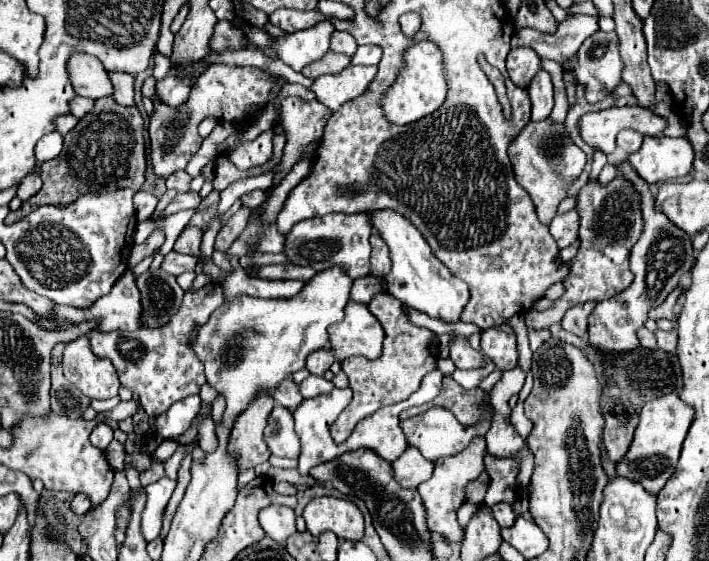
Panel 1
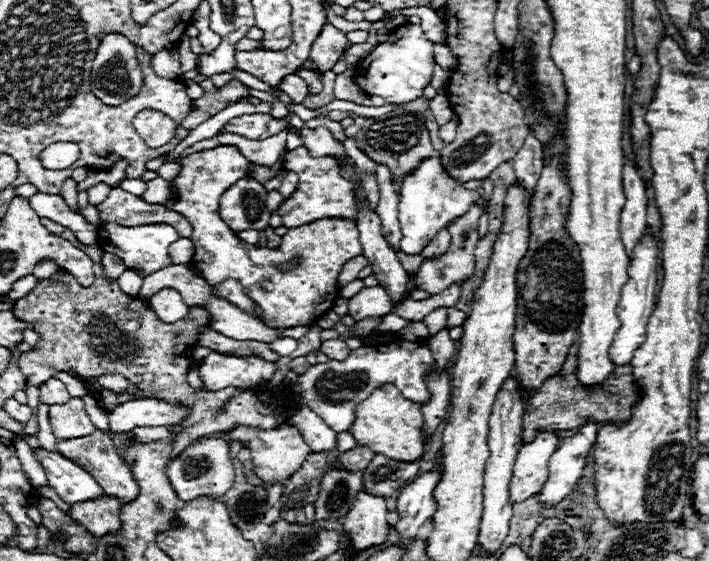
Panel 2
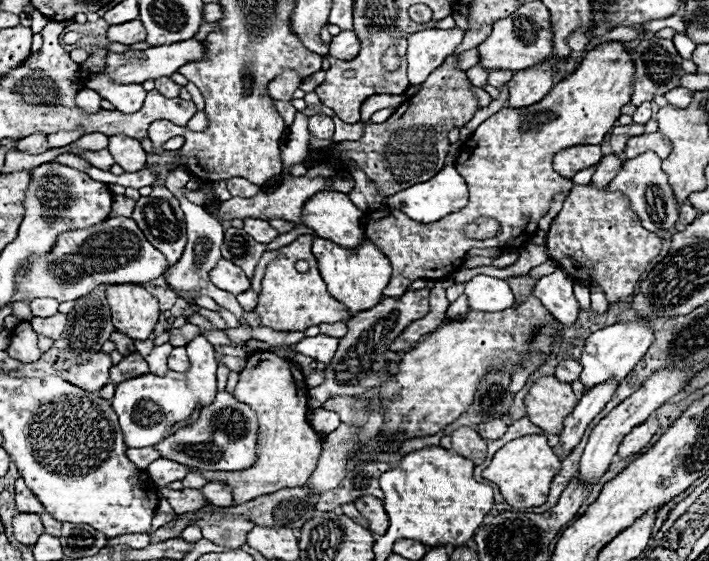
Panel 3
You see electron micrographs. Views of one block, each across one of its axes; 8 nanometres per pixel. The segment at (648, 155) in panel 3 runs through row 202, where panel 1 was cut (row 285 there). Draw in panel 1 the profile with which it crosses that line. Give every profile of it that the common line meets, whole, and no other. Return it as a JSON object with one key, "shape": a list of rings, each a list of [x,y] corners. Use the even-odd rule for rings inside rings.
{"shape":[[[628,162],[620,164],[620,176],[630,180],[642,196],[644,232],[642,232],[640,240],[634,244],[632,256],[630,256],[630,268],[636,276],[634,282],[628,286],[628,290],[618,294],[618,298],[608,298],[606,302],[596,304],[594,312],[588,318],[590,344],[598,346],[602,352],[606,352],[610,356],[616,356],[620,352],[628,352],[628,350],[634,350],[636,346],[640,346],[636,330],[642,328],[644,322],[648,320],[646,318],[648,310],[654,306],[660,306],[662,300],[666,300],[666,296],[680,284],[680,278],[686,276],[692,266],[690,236],[686,236],[682,230],[678,230],[664,214],[654,210],[654,196],[650,194],[648,184],[642,182],[642,178],[638,178],[638,174],[634,174],[634,170],[630,168]]]}

